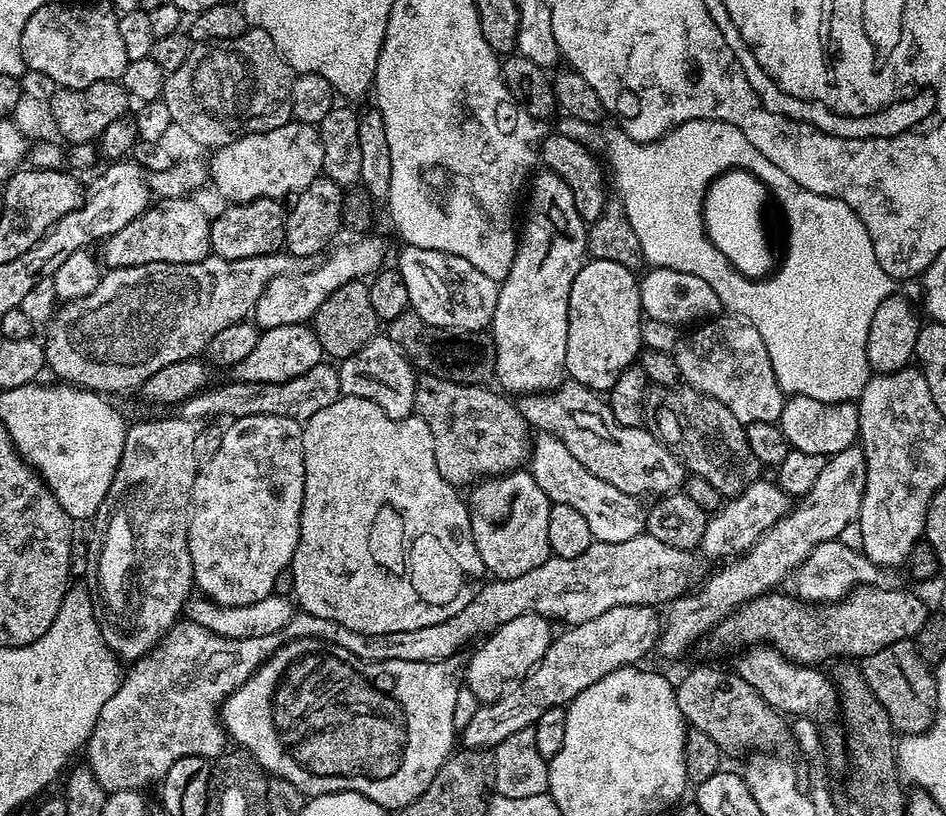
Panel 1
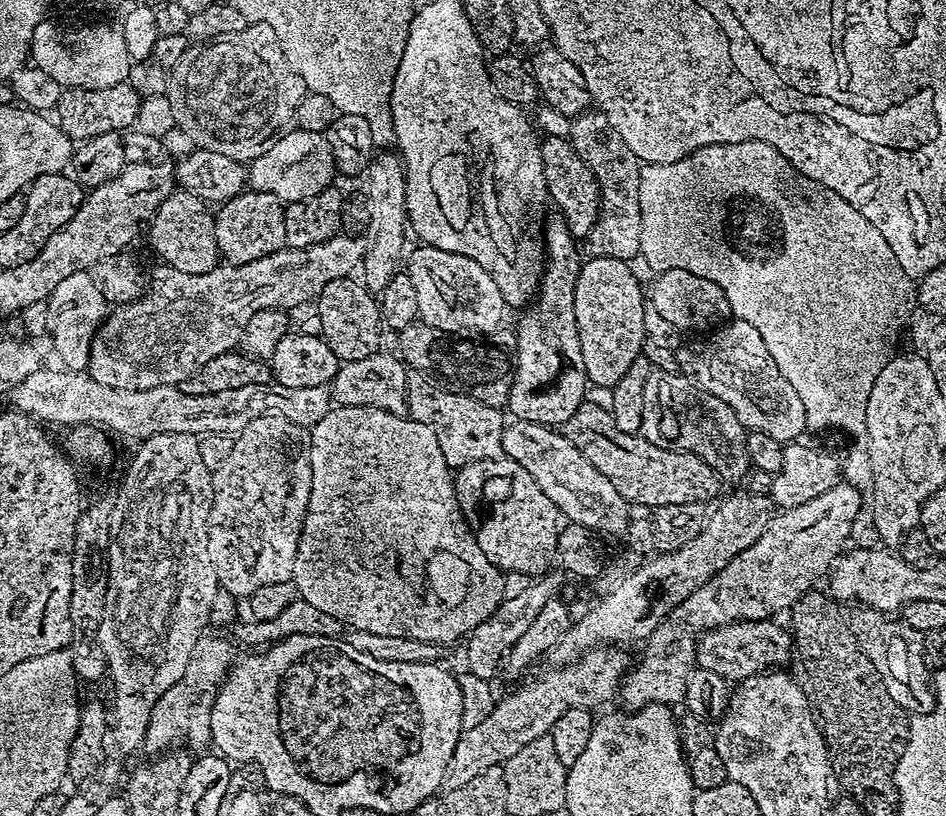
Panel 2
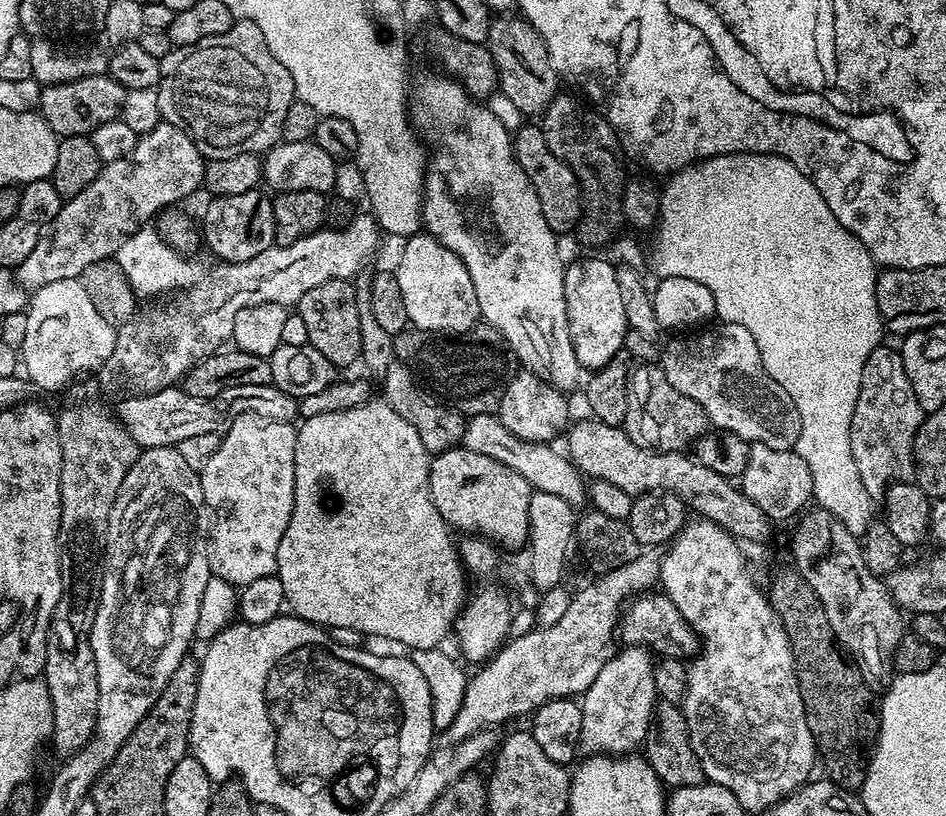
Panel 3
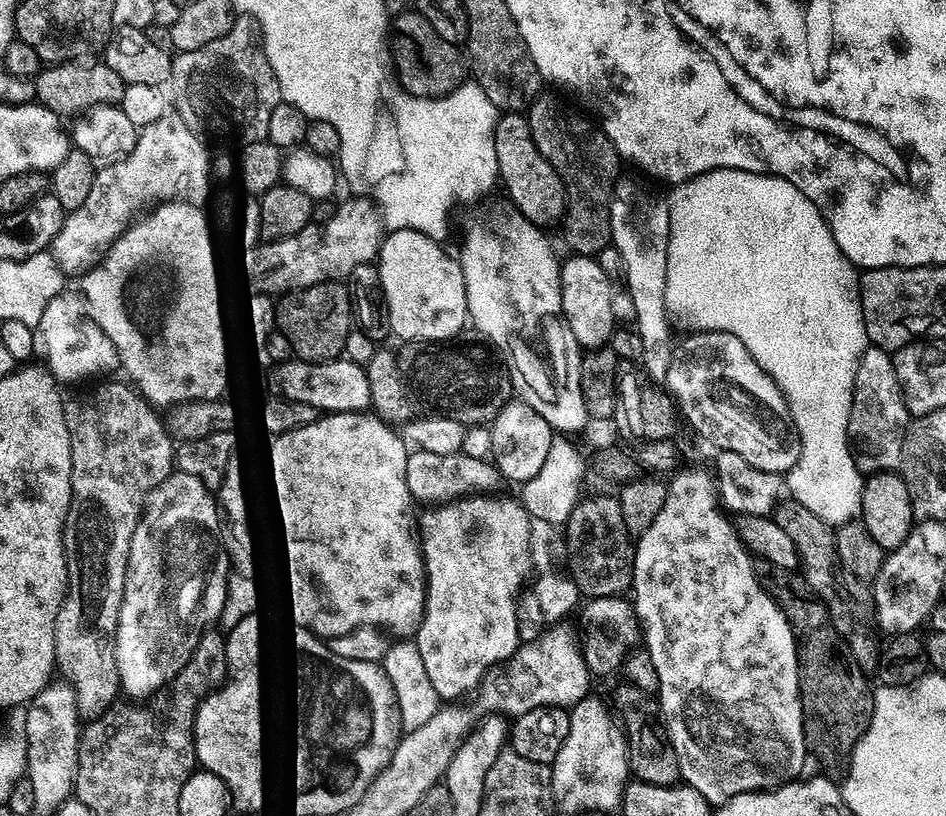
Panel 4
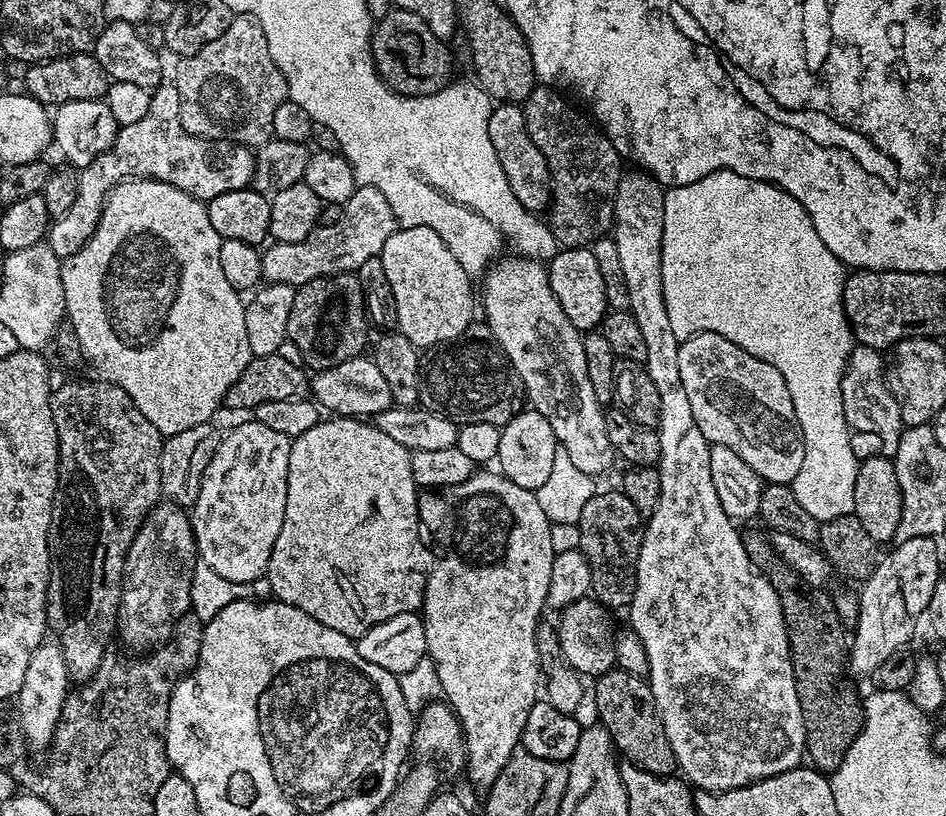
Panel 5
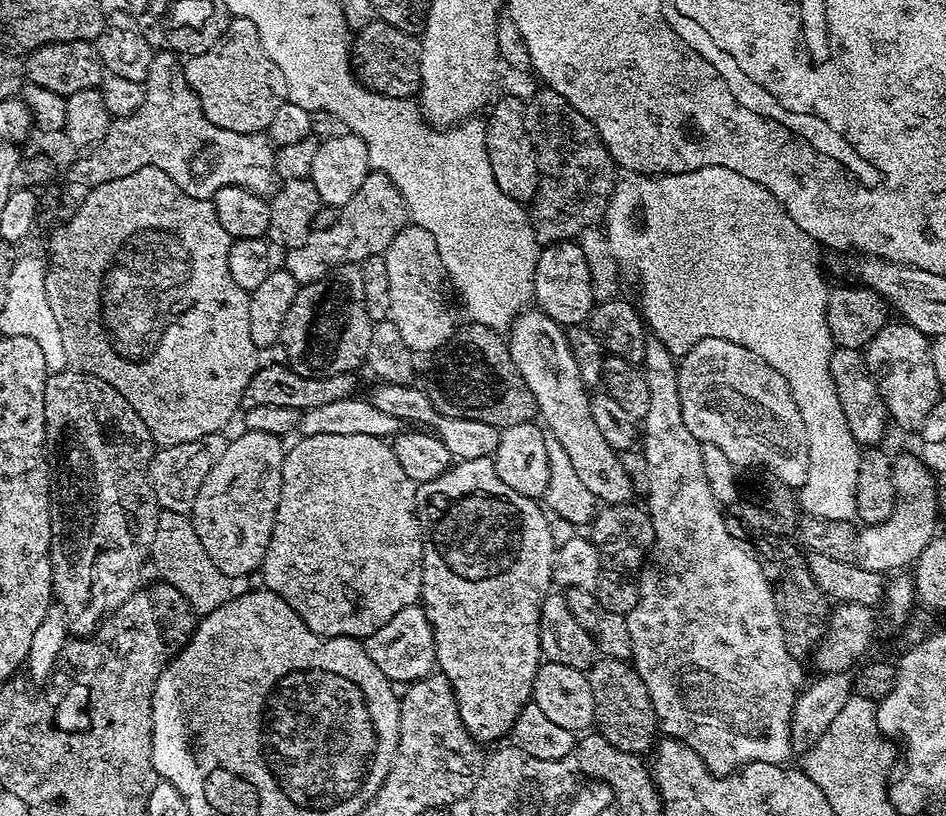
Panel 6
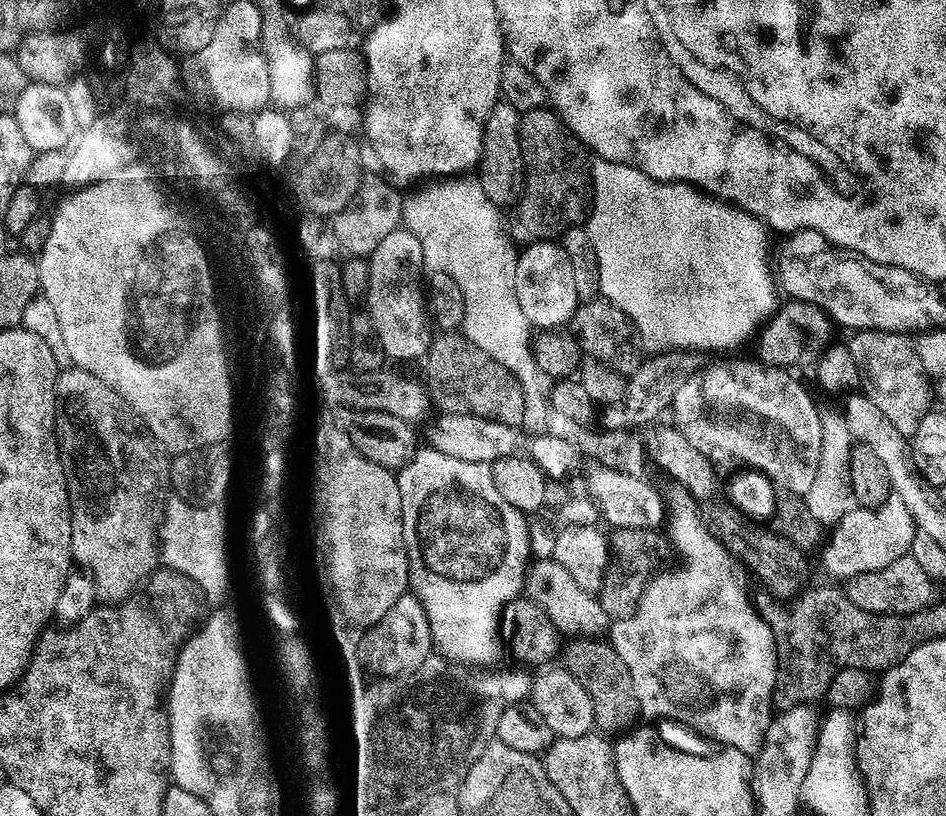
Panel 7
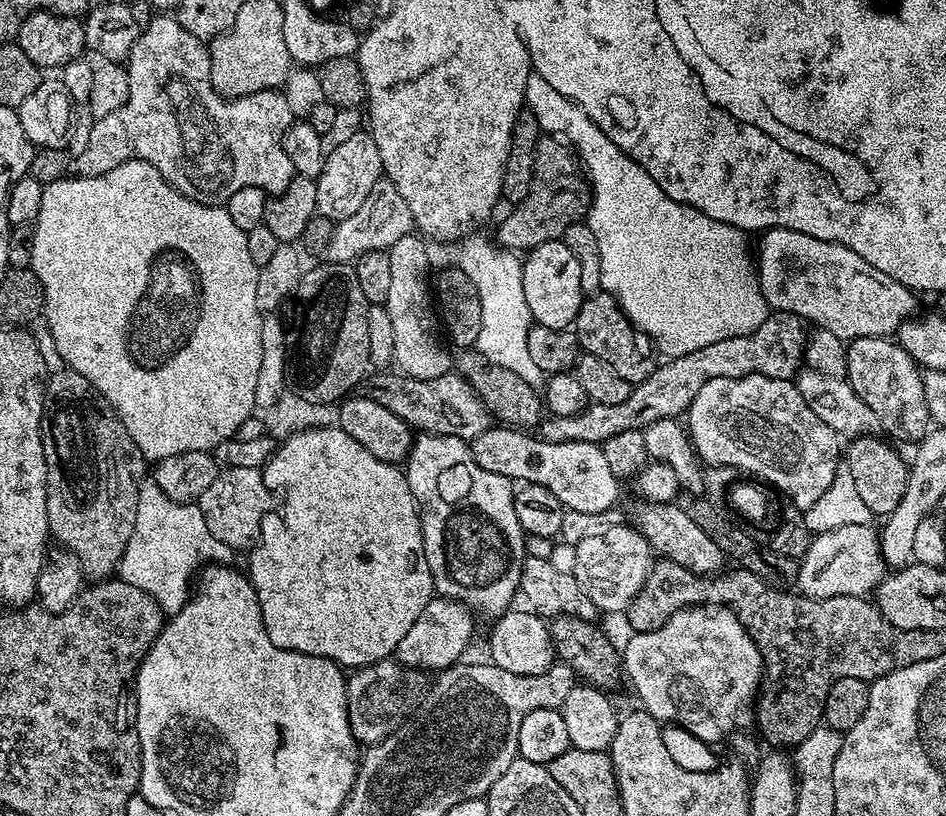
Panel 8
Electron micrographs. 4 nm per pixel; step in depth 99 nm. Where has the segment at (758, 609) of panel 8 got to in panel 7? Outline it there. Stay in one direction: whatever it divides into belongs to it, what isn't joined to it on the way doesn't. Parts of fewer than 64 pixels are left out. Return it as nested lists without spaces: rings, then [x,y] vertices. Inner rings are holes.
[[[812,588],[800,593],[791,601],[790,606],[772,606],[764,608],[762,615],[766,623],[772,627],[776,643],[776,694],[774,704],[777,709],[798,706],[807,702],[816,702],[823,697],[830,686],[830,678],[838,674],[838,670],[847,668],[864,668],[873,674],[883,673],[909,656],[922,643],[916,637],[916,619],[911,616],[893,616],[883,612],[867,612],[854,602],[843,591],[836,588]]]

